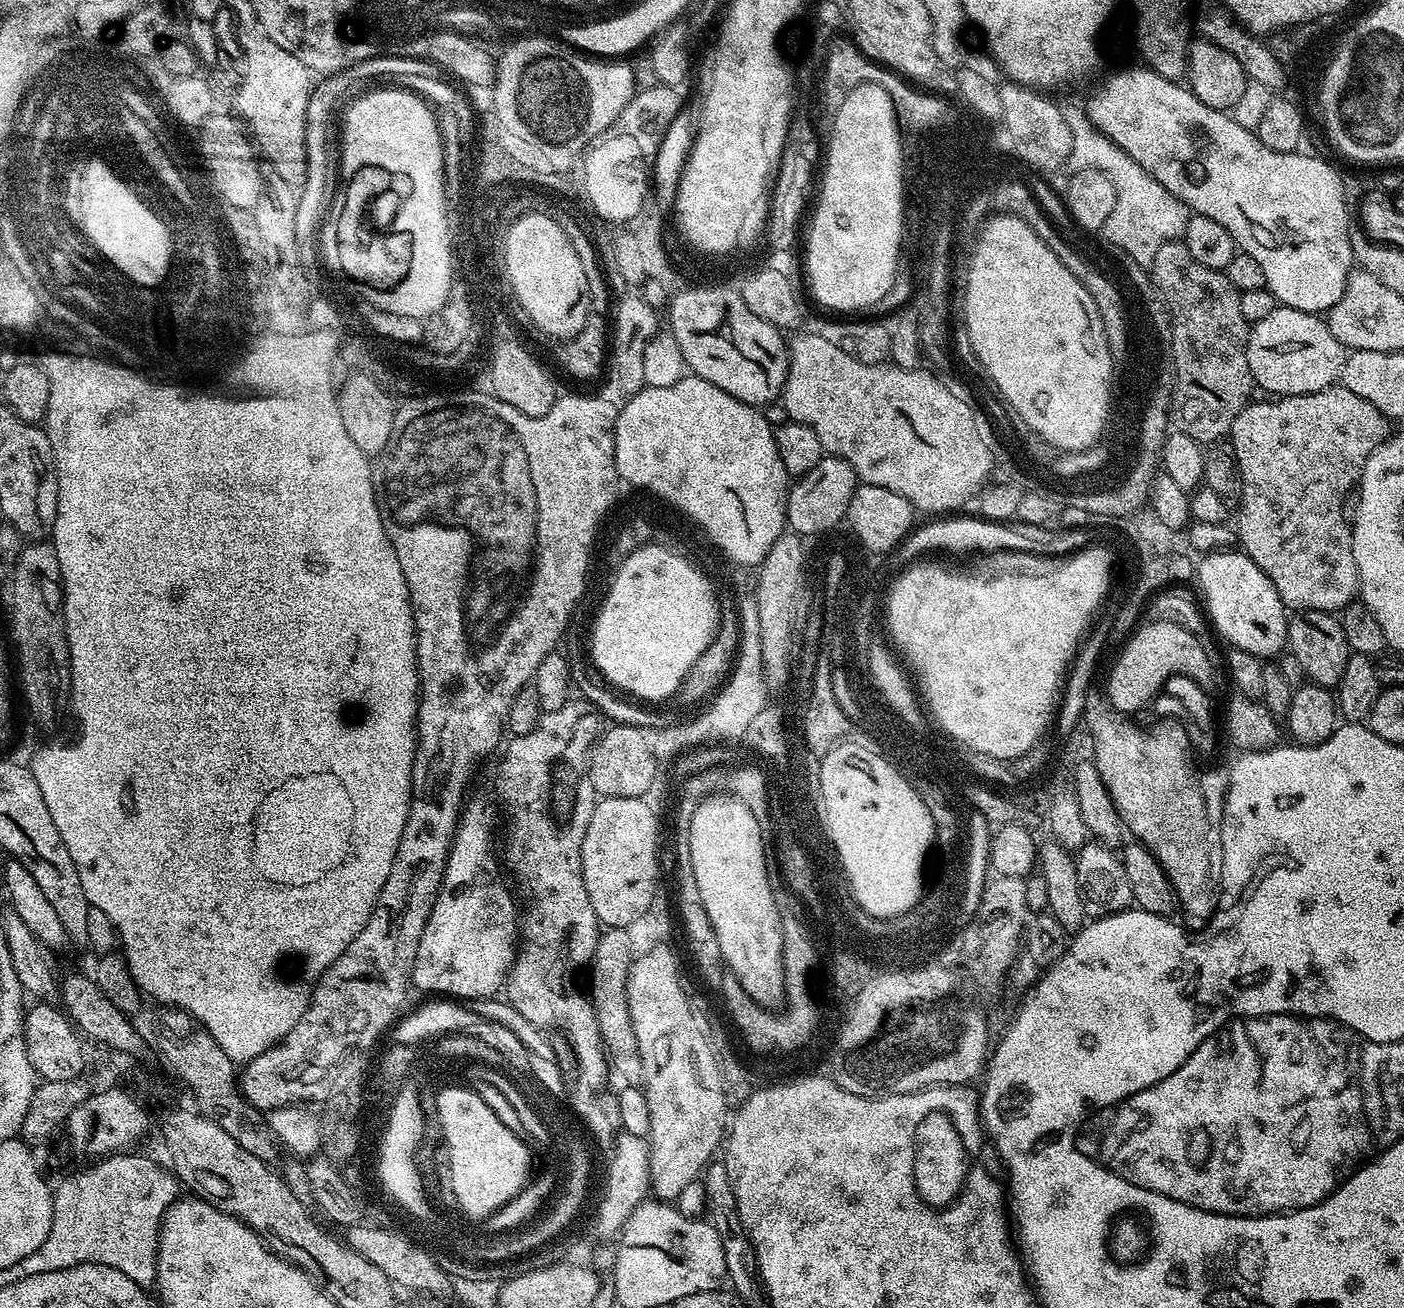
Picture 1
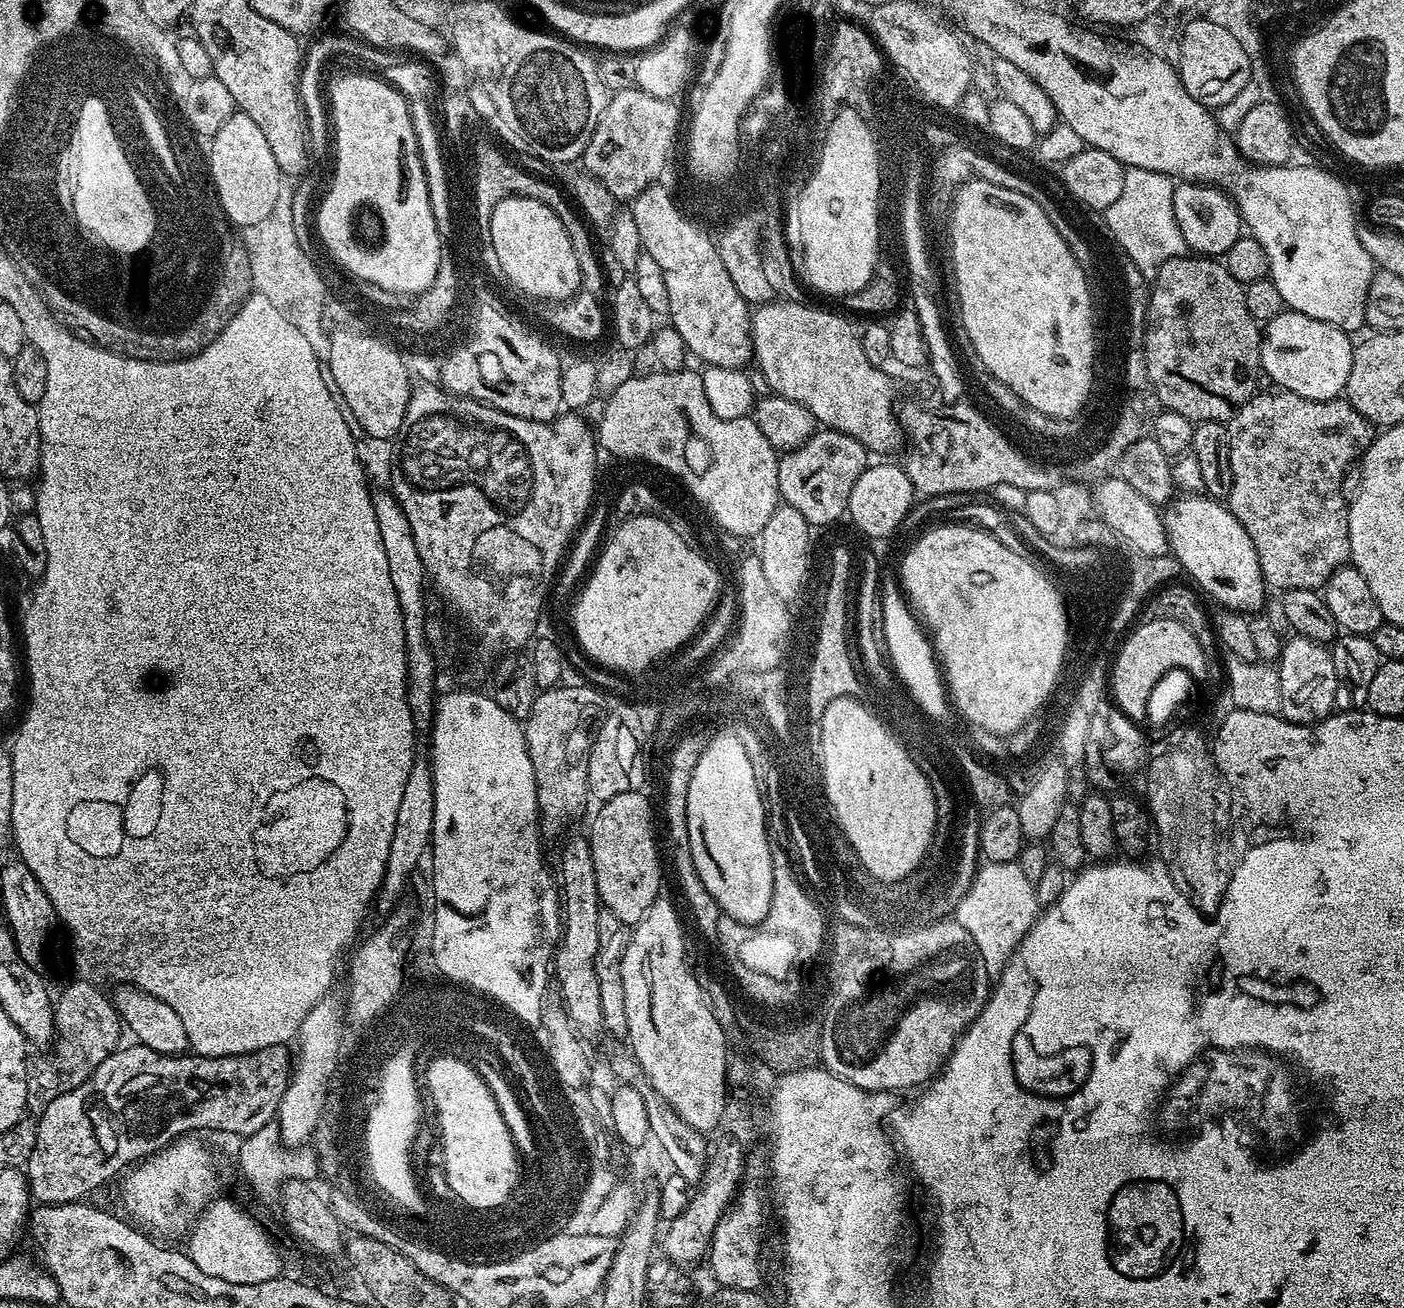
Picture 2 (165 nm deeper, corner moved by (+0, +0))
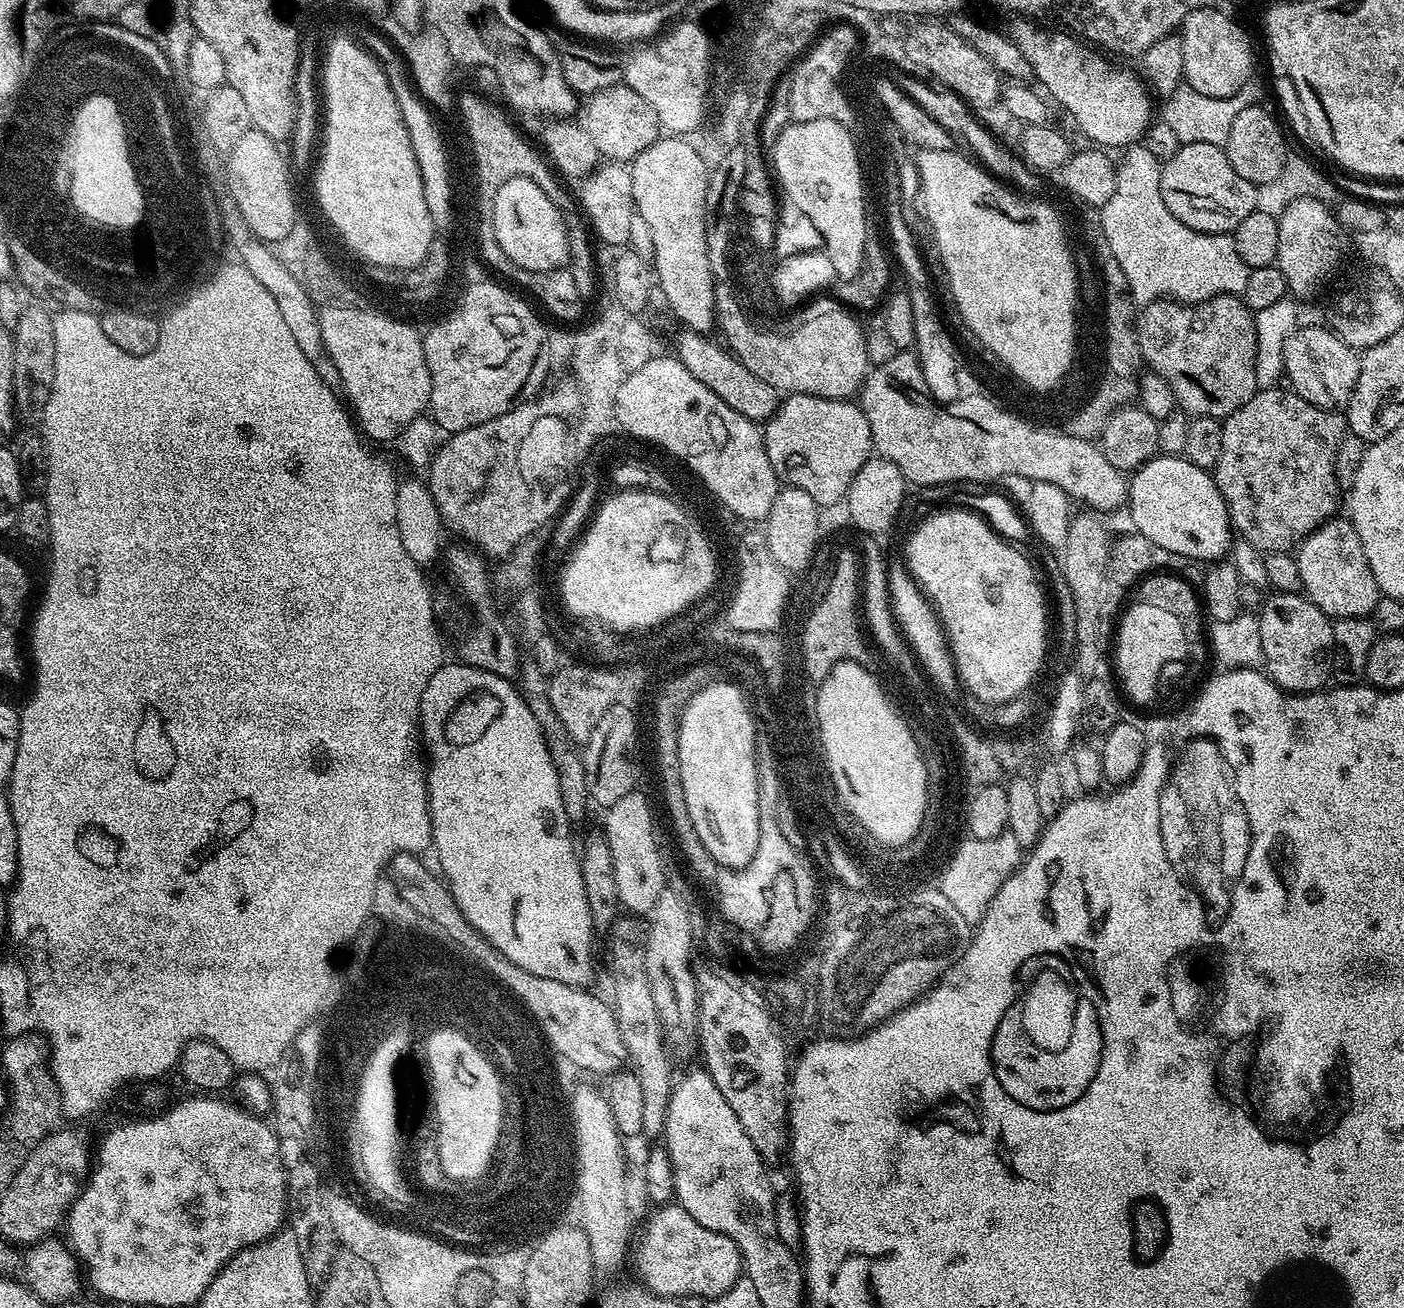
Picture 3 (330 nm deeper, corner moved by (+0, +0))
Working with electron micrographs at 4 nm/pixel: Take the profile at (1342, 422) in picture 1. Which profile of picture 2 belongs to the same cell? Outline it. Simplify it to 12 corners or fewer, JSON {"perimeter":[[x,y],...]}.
{"perimeter":[[1283,390],[1231,420],[1232,489],[1265,585],[1350,560],[1342,478],[1372,445],[1347,399]]}

